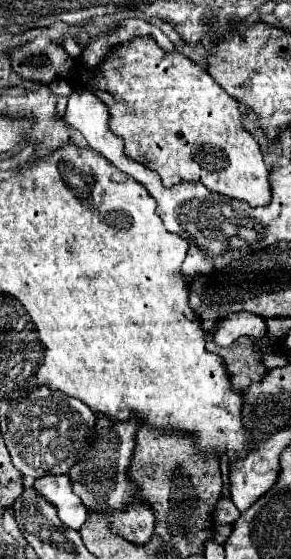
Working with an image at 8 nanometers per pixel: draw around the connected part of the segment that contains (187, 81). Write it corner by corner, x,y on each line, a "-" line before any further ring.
137,37
125,45
115,47
101,63
97,73
91,73
83,63
77,61
69,83
75,89
95,93
109,107
109,127
125,141
125,153
137,163
157,171
165,187
171,187
179,181
199,181
207,189
231,199
245,201
251,207
269,205
269,171
263,163
257,141
241,125
237,101
225,89
221,89
221,85
215,83
215,79
203,67
199,67
191,59
183,57
177,51
165,53
149,37

